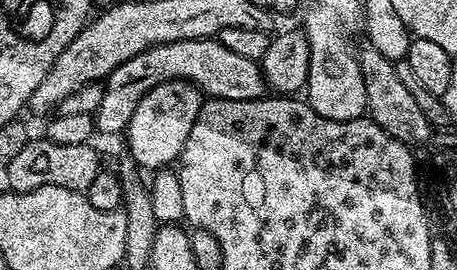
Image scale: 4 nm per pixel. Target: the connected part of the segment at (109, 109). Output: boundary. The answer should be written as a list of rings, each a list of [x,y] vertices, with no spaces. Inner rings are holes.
[[[220,38],[188,39],[155,45],[131,61],[123,61],[109,78],[104,80],[105,92],[95,114],[95,127],[105,135],[117,135],[126,130],[133,116],[133,110],[143,101],[145,94],[155,85],[167,79],[183,79],[201,91],[209,99],[226,99],[227,101],[247,101],[263,99],[267,95],[265,75],[261,72],[258,60],[242,57],[239,53],[227,49]]]

